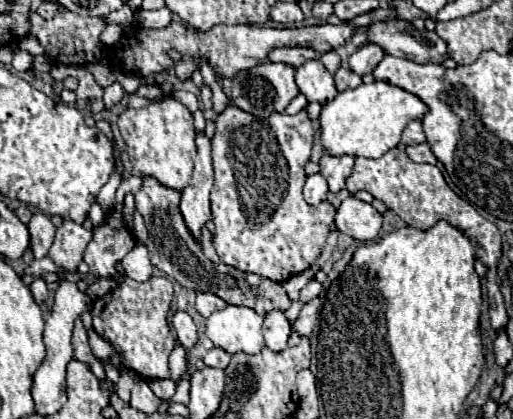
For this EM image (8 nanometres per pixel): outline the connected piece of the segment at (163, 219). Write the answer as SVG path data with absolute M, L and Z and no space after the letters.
M142 177L142 187L136 193L136 209L146 221L146 229L150 233L150 261L156 269L164 271L168 277L176 279L188 289L194 291L206 291L222 297L230 305L246 305L254 309L258 315L266 315L272 309L286 311L290 307L290 299L284 293L282 285L270 279L264 279L260 275L242 273L228 265L214 265L210 263L202 249L196 245L192 235L188 233L182 213L178 209L180 205L180 193L172 191L170 187L164 187L160 181L152 177Z

